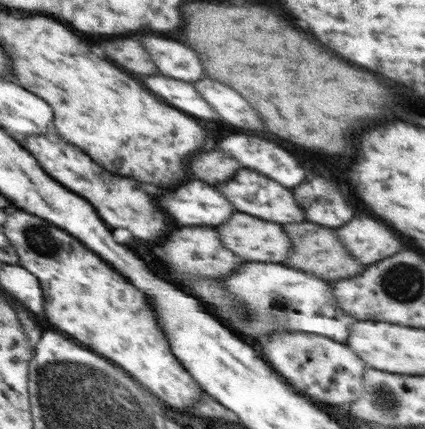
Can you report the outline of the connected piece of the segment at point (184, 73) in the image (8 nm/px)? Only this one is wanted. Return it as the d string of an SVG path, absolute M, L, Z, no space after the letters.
M143 36L141 40L159 66L161 74L169 74L171 78L185 82L195 82L197 78L203 78L203 64L197 52L193 52L189 46L155 36Z

